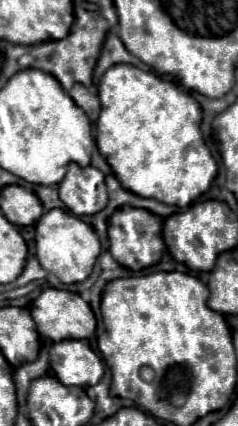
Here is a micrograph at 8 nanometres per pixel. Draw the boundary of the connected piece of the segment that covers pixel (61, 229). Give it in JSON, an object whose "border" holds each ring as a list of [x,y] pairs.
{"border":[[[53,208],[47,214],[43,214],[35,226],[35,256],[39,264],[47,272],[53,272],[65,284],[83,282],[91,274],[93,264],[101,250],[99,238],[93,232],[93,228],[83,220],[79,220],[77,216],[73,216],[71,212],[61,208]]]}

